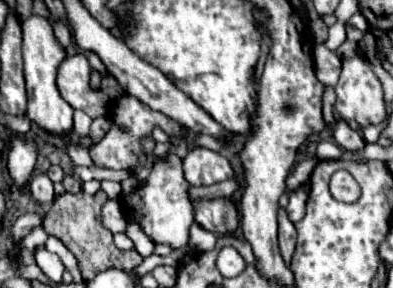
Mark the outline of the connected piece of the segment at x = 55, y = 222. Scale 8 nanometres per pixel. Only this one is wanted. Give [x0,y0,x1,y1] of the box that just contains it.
[44,190,142,270]

